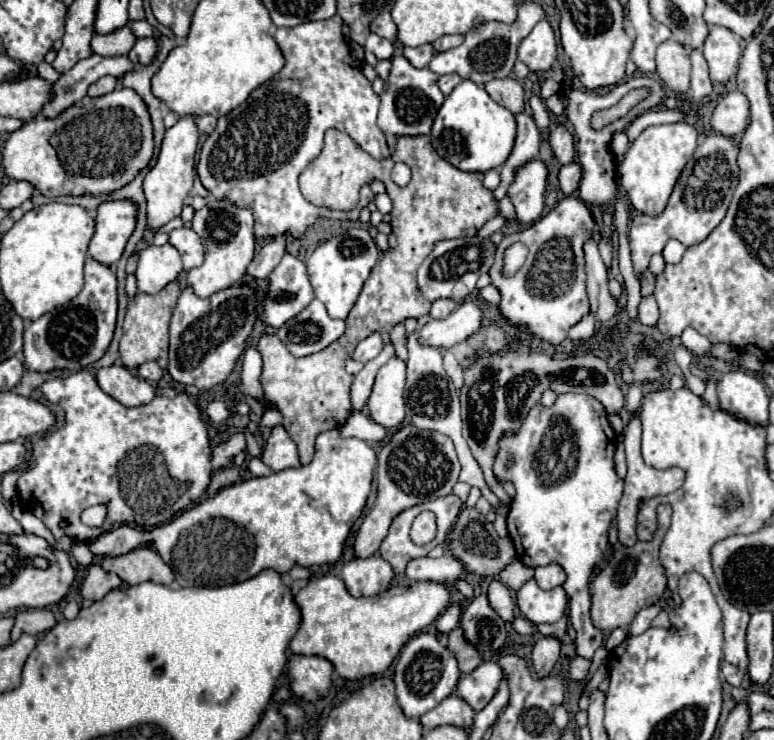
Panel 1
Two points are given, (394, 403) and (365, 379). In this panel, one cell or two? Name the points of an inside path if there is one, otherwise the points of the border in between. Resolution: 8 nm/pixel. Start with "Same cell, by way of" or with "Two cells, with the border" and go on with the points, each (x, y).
Two cells, with the border (365, 409), (368, 402), (368, 397), (370, 397), (370, 393), (372, 392), (374, 381), (376, 375), (378, 374), (378, 371), (395, 354)

